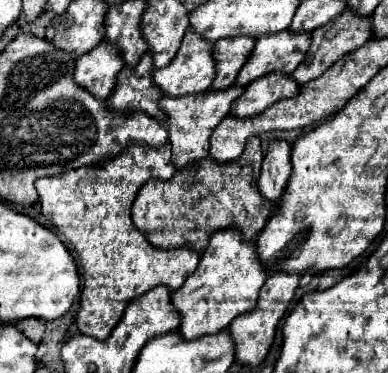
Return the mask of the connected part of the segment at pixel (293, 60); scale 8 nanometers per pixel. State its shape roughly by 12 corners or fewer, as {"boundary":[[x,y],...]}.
{"boundary":[[288,31],[256,39],[234,83],[268,73],[290,75],[310,35]]}

